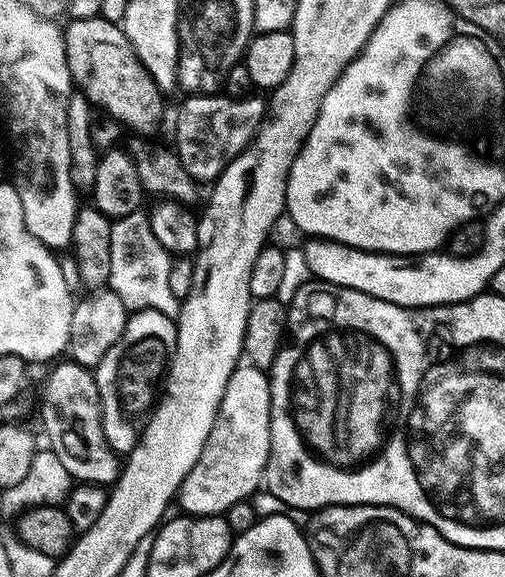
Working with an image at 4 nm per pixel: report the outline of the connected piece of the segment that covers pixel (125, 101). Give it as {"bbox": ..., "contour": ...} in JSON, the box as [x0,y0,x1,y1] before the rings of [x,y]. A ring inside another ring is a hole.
{"bbox":[64,18,165,128],"contour":[[[104,18],[73,19],[64,28],[66,61],[73,84],[89,103],[109,111],[125,128],[158,122],[164,111],[165,98],[138,61],[123,26]]]}

